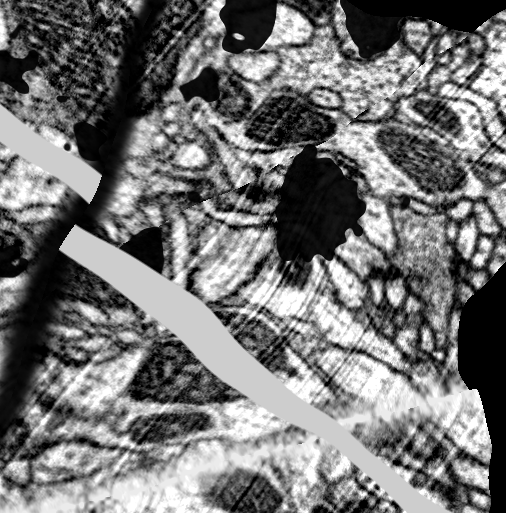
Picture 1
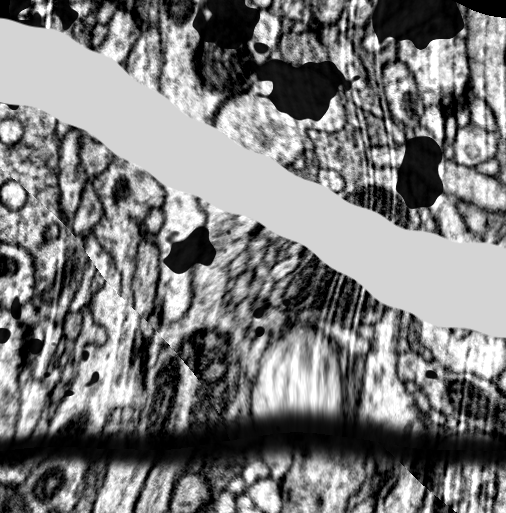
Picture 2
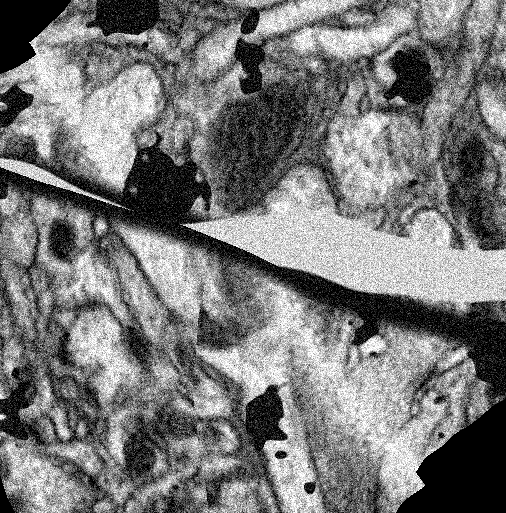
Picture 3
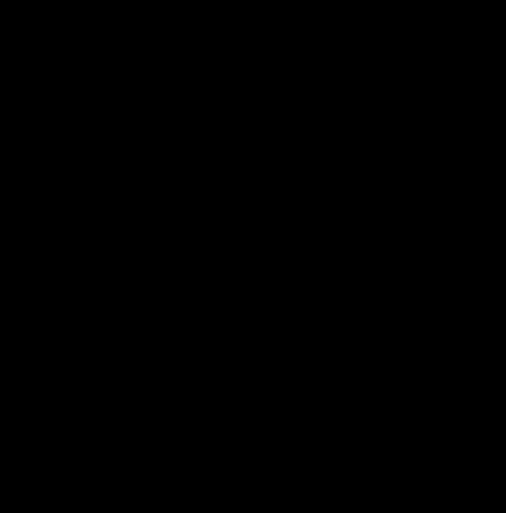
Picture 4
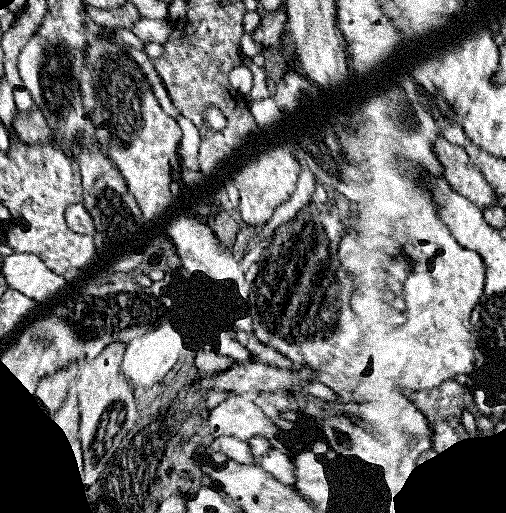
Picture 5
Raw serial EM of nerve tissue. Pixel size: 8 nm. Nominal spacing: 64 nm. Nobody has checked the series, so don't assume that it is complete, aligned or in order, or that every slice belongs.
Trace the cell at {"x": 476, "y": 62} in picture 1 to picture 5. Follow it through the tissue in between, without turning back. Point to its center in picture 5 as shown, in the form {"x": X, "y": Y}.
{"x": 32, "y": 190}

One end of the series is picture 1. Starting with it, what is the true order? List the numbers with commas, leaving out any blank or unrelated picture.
1, 5, 2, 3

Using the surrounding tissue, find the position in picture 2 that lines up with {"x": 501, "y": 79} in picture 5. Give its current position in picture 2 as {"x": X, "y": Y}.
{"x": 95, "y": 330}

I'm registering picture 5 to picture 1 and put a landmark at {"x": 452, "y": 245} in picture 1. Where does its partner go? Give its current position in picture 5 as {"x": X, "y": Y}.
{"x": 171, "y": 43}

